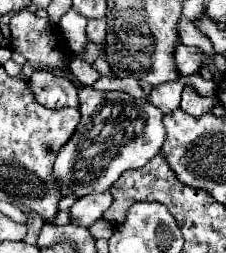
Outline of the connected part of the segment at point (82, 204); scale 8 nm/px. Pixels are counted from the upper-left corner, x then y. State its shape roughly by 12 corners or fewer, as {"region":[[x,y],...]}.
{"region":[[110,191],[90,193],[72,205],[74,225],[90,227],[112,205]]}

